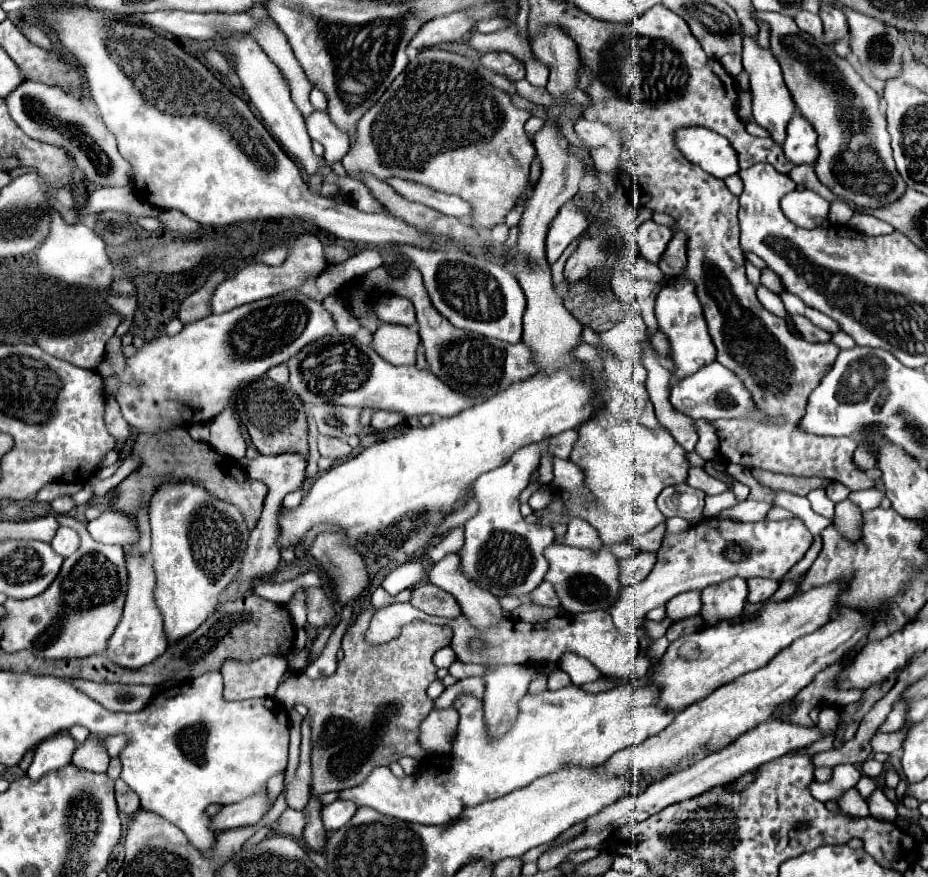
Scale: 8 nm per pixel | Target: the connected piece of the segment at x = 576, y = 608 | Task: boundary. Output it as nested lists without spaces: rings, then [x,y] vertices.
[[[550,544],[544,550],[544,556],[550,562],[550,570],[546,572],[546,580],[552,582],[560,604],[566,612],[590,612],[590,610],[610,610],[614,602],[620,598],[622,582],[620,582],[620,560],[610,550],[590,550],[576,546]]]

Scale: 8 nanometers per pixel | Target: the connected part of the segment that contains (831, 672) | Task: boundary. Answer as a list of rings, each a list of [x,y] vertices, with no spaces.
[[[848,658],[842,664],[834,664],[826,670],[822,670],[820,674],[816,674],[816,678],[804,690],[800,690],[800,694],[796,694],[796,710],[794,710],[792,718],[788,718],[788,722],[814,726],[814,722],[808,718],[808,712],[812,706],[820,706],[820,704],[822,706],[846,706],[846,704],[860,700],[862,690],[834,688],[834,678],[838,676],[838,672],[844,668],[846,662],[848,662]]]

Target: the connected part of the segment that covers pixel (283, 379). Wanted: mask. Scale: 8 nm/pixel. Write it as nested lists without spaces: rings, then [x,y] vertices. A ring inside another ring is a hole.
[[[278,364],[278,366],[270,368],[266,372],[266,376],[272,378],[274,382],[278,382],[278,384],[288,384],[288,366],[286,364]]]

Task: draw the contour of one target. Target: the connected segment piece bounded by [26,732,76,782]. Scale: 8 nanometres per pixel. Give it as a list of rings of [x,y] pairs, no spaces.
[[[58,732],[56,736],[46,738],[36,746],[34,760],[26,772],[28,778],[38,782],[44,774],[64,768],[66,764],[70,764],[74,748],[76,748],[76,742],[66,732]]]

